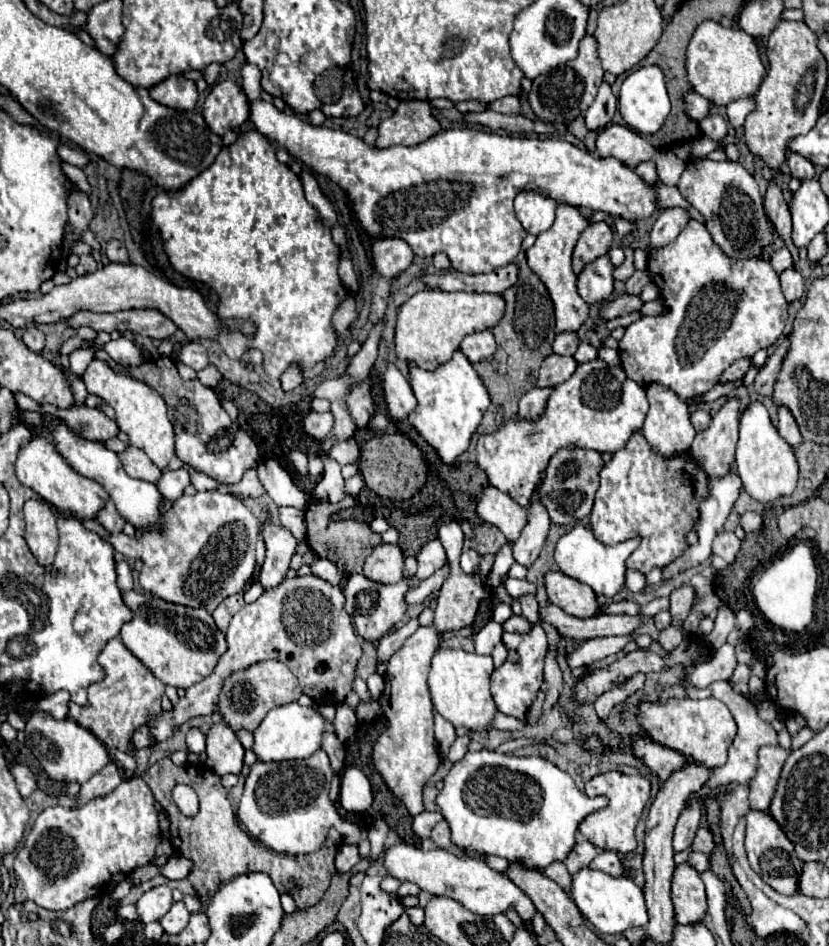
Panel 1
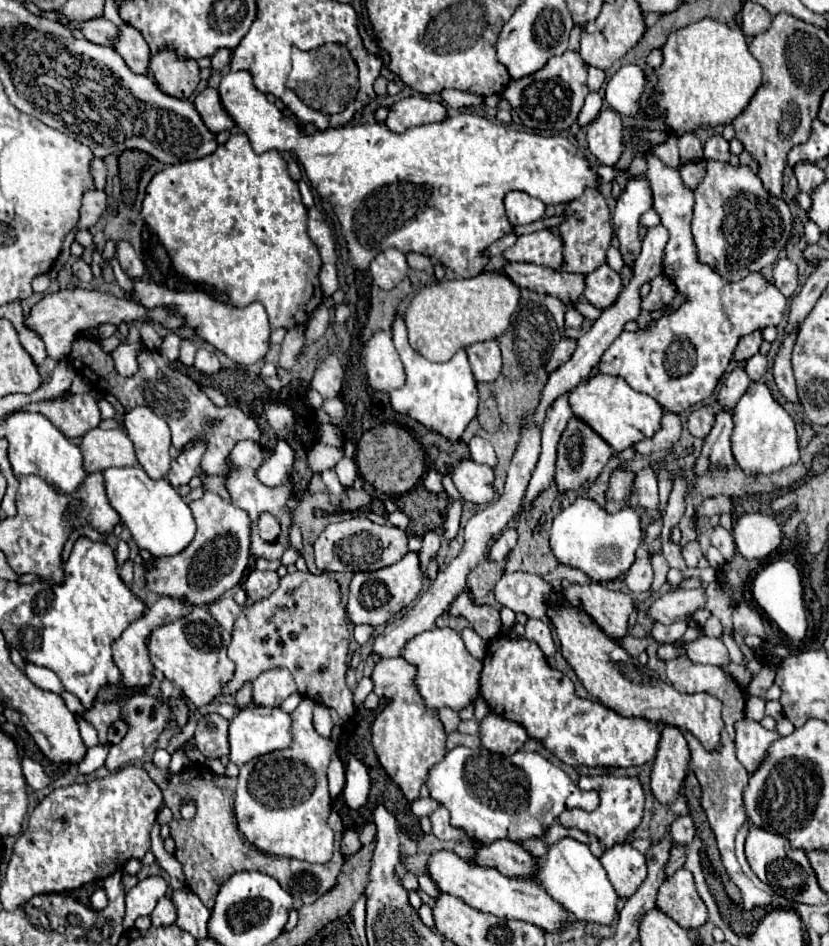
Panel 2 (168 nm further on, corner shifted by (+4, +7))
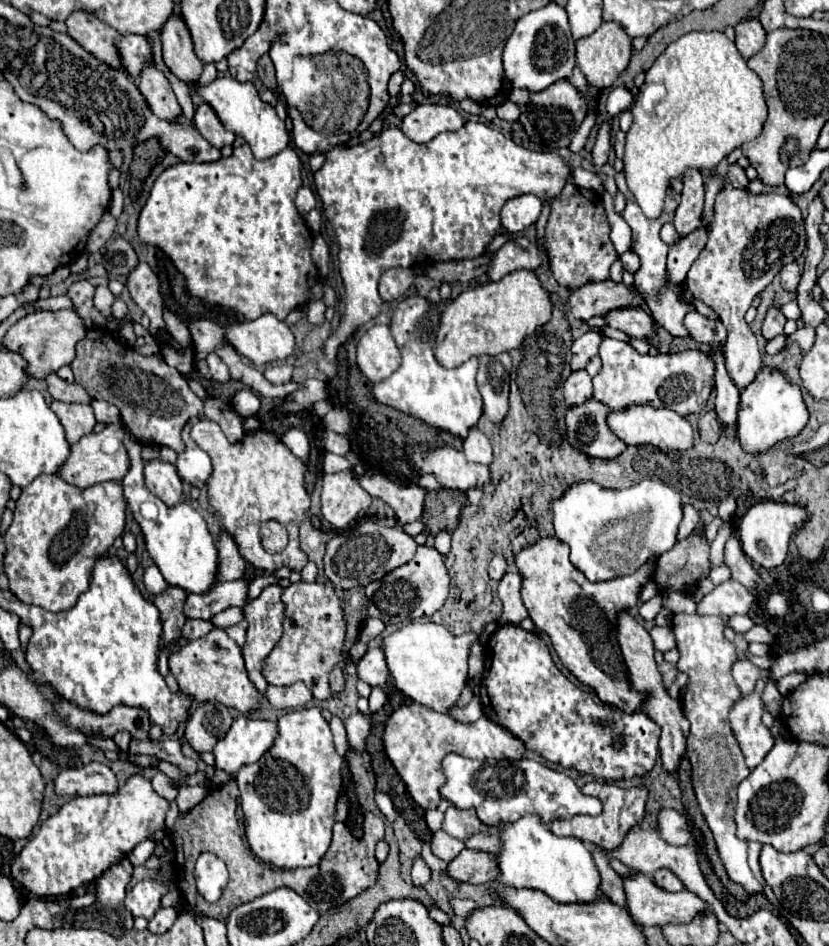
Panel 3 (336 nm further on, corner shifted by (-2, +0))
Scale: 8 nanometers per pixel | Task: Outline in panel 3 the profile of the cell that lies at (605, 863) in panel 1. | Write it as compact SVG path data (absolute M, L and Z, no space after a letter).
M630 871L628 875L622 877L622 883L624 883L624 893L626 893L626 909L630 917L634 919L634 923L638 925L660 925L662 927L666 923L686 923L694 915L708 909L708 903L704 903L692 891L684 889L680 893L668 893L662 887L658 887L652 877L640 871Z

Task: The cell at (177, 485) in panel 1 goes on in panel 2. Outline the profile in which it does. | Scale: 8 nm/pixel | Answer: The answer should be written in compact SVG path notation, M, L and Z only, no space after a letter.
M196 440L192 446L184 448L180 452L180 456L172 462L172 470L168 474L168 482L174 488L178 488L182 484L188 484L190 478L200 476L202 474L200 462L202 462L204 452L206 452L206 442L204 440Z

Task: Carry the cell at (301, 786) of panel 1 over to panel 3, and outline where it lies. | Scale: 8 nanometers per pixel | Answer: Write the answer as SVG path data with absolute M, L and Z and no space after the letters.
M318 707L292 711L278 719L278 739L272 749L262 755L260 761L244 765L236 773L236 781L240 787L242 811L246 817L246 839L250 849L262 859L280 869L296 869L296 867L312 867L322 861L332 841L332 825L334 825L334 807L342 783L342 763L344 759L336 753L332 743L332 731L324 721Z

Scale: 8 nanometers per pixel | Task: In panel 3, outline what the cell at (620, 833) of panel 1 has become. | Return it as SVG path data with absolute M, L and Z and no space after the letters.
M592 781L592 783L586 783L582 787L584 793L588 795L594 795L602 801L602 813L598 817L572 817L568 821L560 821L560 823L550 823L550 831L556 833L556 835L562 835L562 837L578 837L580 841L584 843L592 843L592 845L598 845L606 851L614 851L622 845L624 837L628 835L628 831L634 827L634 825L640 825L646 817L646 797L648 797L648 791L646 789L620 789L612 783L598 783L598 781Z

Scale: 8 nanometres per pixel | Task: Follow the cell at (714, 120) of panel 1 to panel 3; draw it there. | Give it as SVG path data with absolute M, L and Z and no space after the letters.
M728 165L728 181L732 187L738 187L738 189L746 189L748 187L748 179L744 175L744 169L740 165Z

